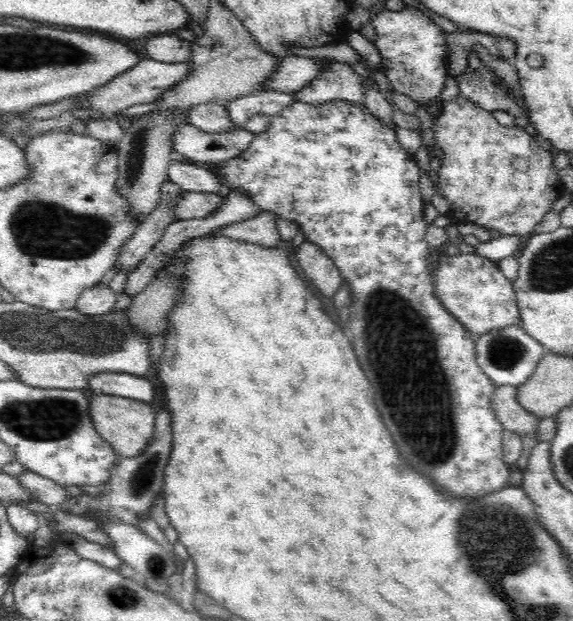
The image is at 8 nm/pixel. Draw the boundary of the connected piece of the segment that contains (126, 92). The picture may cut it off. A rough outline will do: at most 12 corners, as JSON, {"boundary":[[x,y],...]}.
{"boundary":[[144,55],[75,110],[105,118],[151,104],[190,75],[185,62]]}

